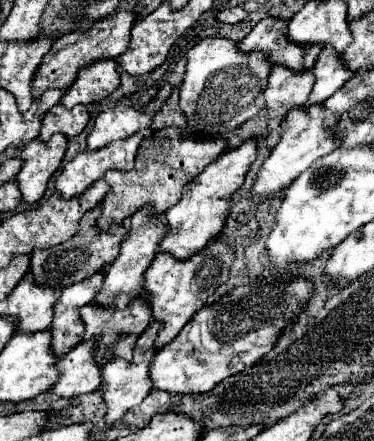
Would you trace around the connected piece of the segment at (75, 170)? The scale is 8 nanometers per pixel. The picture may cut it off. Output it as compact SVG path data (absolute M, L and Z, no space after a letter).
M139 132L129 138L111 142L105 148L85 150L81 154L77 154L71 162L67 162L67 166L59 174L59 178L55 182L57 192L63 194L63 198L73 198L73 196L85 192L95 180L103 178L105 172L111 168L131 170L137 148L143 138L145 136Z

